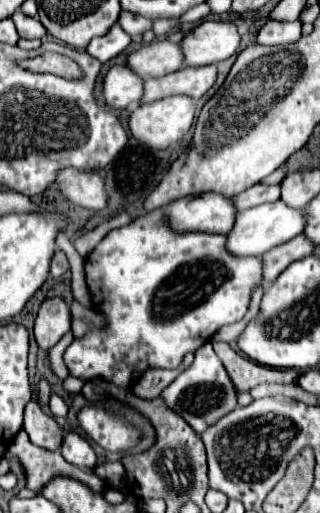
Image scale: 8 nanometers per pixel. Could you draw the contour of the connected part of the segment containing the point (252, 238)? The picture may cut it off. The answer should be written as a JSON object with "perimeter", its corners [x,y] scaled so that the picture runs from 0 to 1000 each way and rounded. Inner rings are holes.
{"perimeter":[[[881,390],[756,409],[738,417],[731,444],[706,456],[706,487],[725,499],[819,499],[844,483],[863,483],[869,476],[888,476],[919,460],[931,460],[944,452],[944,437],[950,437],[950,409],[894,405]]]}

